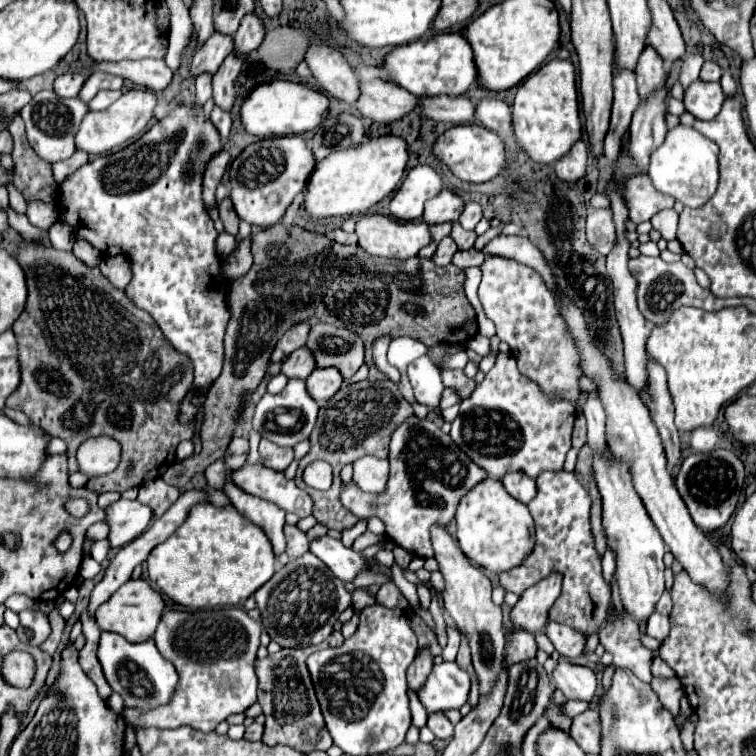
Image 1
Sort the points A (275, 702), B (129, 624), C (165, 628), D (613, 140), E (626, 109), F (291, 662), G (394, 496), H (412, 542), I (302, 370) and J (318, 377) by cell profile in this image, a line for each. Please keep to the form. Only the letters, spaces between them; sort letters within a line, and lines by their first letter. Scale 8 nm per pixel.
A F
B
C
D E
G H
I
J

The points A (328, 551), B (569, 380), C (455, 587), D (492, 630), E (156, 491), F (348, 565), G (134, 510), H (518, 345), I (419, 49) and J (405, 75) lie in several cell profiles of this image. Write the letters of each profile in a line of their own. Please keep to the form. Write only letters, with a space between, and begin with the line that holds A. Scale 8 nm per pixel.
A F
B H
C D
E
G
I J

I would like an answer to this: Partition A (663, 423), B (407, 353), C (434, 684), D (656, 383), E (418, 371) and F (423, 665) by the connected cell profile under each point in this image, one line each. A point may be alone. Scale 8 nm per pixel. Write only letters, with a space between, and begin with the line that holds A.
A D
B
C
E
F

